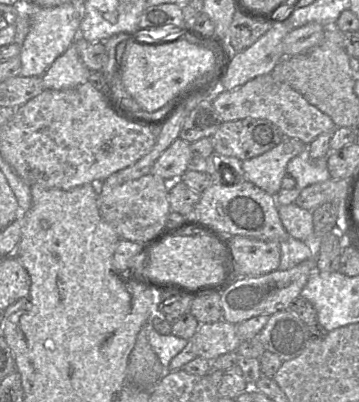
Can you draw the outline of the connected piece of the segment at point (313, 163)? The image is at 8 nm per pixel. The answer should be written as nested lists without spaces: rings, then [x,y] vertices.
[[[307,146],[298,156],[288,162],[286,172],[295,179],[296,187],[302,190],[331,178],[327,164],[327,156],[317,160],[311,159]]]

